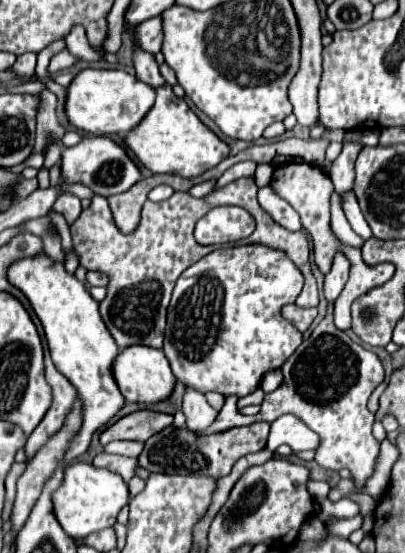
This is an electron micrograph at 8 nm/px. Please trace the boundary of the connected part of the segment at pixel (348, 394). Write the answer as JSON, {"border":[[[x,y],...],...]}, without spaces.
{"border":[[[329,304],[327,316],[295,350],[295,354],[281,366],[281,372],[281,386],[265,394],[261,412],[255,418],[239,416],[237,406],[233,404],[233,396],[227,396],[225,406],[219,412],[219,420],[215,420],[215,424],[211,424],[211,428],[203,430],[201,434],[225,432],[233,426],[247,426],[257,420],[273,422],[283,414],[295,414],[321,436],[321,446],[315,454],[315,462],[327,470],[351,470],[355,484],[361,488],[365,480],[373,474],[379,454],[379,442],[371,434],[375,416],[367,410],[367,400],[371,392],[385,380],[385,372],[377,354],[363,348],[361,344],[355,344],[345,332],[335,328],[333,304]]]}

